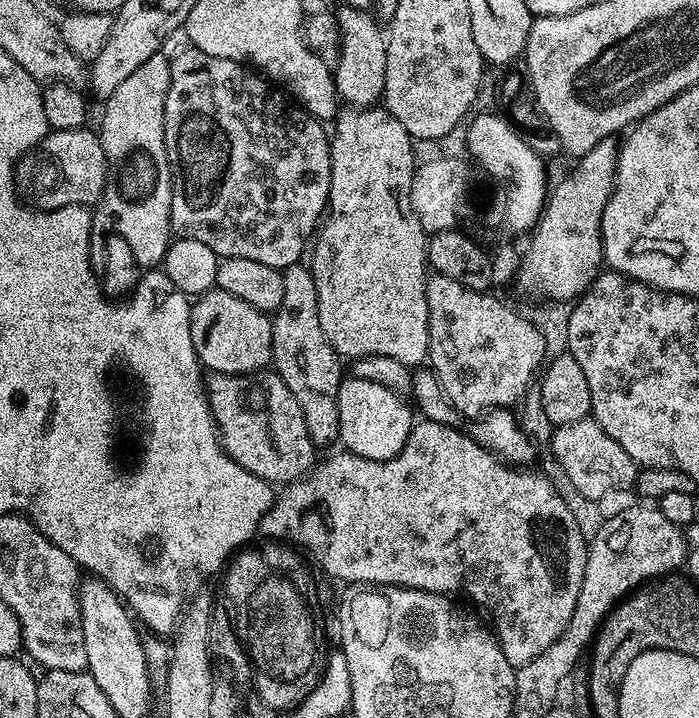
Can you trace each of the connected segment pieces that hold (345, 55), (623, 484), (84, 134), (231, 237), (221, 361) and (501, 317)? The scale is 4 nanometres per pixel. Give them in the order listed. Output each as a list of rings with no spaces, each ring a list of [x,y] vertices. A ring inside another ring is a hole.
[[[340,6],[335,13],[340,31],[340,58],[334,69],[336,94],[345,105],[367,110],[381,103],[386,86],[386,32],[381,21],[363,8]]]
[[[594,419],[555,425],[552,429],[550,452],[567,471],[567,476],[574,482],[575,488],[586,498],[600,502],[604,500],[603,496],[607,492],[612,492],[615,488],[631,489],[636,483],[637,464]]]
[[[85,126],[49,131],[37,147],[17,162],[16,187],[31,207],[49,212],[71,204],[92,206],[99,200],[108,176],[108,159],[104,157],[99,135],[90,129]]]
[[[188,46],[171,61],[170,90],[164,99],[164,141],[166,158],[172,171],[172,197],[170,198],[170,218],[172,230],[177,237],[194,242],[203,242],[214,250],[217,257],[254,258],[254,262],[266,262],[266,266],[278,269],[288,268],[297,263],[304,252],[304,243],[317,231],[322,217],[328,208],[330,178],[332,177],[332,145],[329,133],[324,133],[325,125],[305,112],[299,104],[293,102],[279,87],[270,86],[263,75],[257,74],[251,67],[237,60],[218,58],[202,54],[202,50]]]
[[[212,287],[209,292],[195,297],[190,314],[190,338],[194,342],[196,357],[209,373],[221,372],[231,376],[241,376],[247,372],[263,372],[272,364],[271,344],[272,321],[265,313],[250,306],[250,302],[242,302],[242,298],[234,298],[234,294],[226,294],[226,290]]]
[[[435,274],[428,278],[427,363],[444,397],[461,417],[479,417],[493,406],[511,409],[519,405],[545,363],[542,334],[523,311],[515,312],[492,295],[491,291],[470,290],[454,278]]]

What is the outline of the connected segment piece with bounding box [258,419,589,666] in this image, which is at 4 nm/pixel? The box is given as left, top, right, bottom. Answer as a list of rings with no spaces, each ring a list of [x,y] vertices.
[[[421,419],[413,423],[406,438],[406,446],[402,446],[402,450],[394,458],[371,460],[347,450],[339,450],[340,452],[334,453],[329,460],[321,459],[306,475],[287,485],[281,491],[284,492],[281,496],[279,493],[273,499],[270,510],[260,519],[258,532],[269,541],[291,542],[299,546],[313,561],[316,559],[324,567],[326,575],[333,576],[336,580],[344,580],[345,585],[389,584],[399,588],[437,592],[443,596],[461,592],[462,595],[469,596],[474,603],[481,604],[492,615],[491,627],[494,629],[496,640],[502,646],[502,654],[506,654],[509,662],[513,666],[528,664],[560,637],[562,630],[566,630],[570,622],[570,616],[574,614],[574,606],[578,603],[578,590],[582,590],[582,574],[586,574],[589,541],[584,540],[570,507],[566,506],[566,502],[558,496],[558,491],[554,490],[554,486],[540,470],[531,472],[531,467],[516,467],[505,463],[499,456],[495,456],[472,439],[467,431],[459,432],[458,429],[459,427],[451,424]]]

